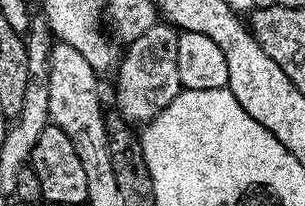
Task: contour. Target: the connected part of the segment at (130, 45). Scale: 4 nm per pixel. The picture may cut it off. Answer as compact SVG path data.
M158 23L150 31L127 42L118 61L116 73L116 105L121 117L129 123L147 123L161 113L181 91L178 79L178 39L176 26Z

